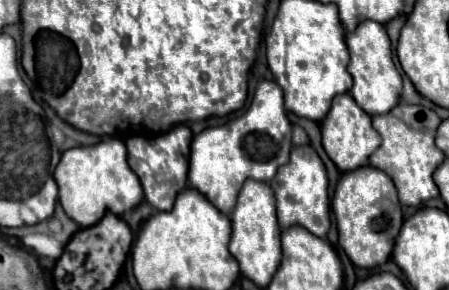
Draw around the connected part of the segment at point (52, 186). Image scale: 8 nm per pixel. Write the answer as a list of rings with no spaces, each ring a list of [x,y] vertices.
[[[46,180],[46,188],[42,188],[42,192],[38,192],[38,196],[34,196],[34,200],[32,200],[32,212],[36,216],[36,220],[32,220],[32,224],[52,218],[54,206],[56,206],[56,196],[58,196],[56,182]]]

